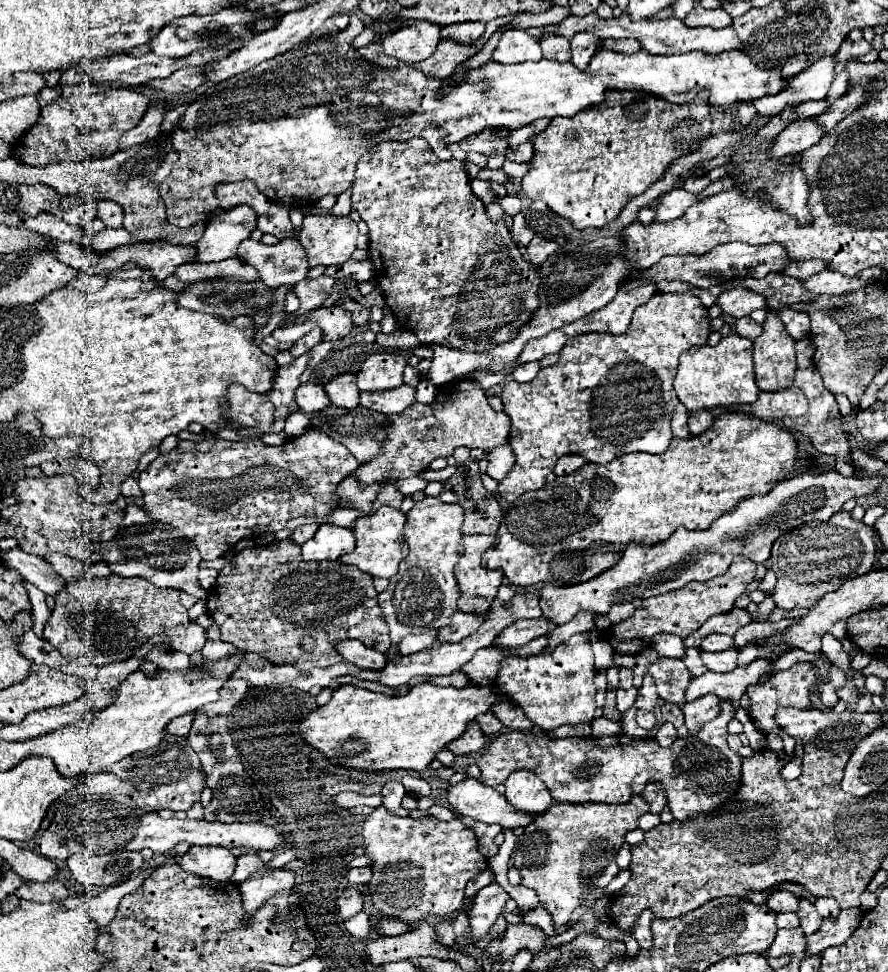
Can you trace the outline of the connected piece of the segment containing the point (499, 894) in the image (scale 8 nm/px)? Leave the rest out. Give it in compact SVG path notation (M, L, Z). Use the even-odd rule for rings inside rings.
M493 880L489 886L481 888L473 900L473 910L469 912L469 924L473 928L473 942L477 942L499 918L505 908L509 894Z

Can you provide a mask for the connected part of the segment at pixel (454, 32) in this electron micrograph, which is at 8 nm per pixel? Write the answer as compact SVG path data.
M463 22L463 24L443 26L443 36L451 38L459 44L473 44L483 32L485 32L485 24L477 24L477 22Z

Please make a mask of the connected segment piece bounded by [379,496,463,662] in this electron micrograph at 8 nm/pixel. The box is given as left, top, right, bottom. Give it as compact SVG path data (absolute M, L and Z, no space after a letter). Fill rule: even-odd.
M427 496L425 500L415 502L415 506L409 510L405 526L409 556L401 562L399 572L389 580L387 590L379 594L379 604L391 630L391 648L387 652L389 662L401 658L399 654L395 654L395 646L401 642L403 636L447 626L453 612L457 612L461 590L457 586L453 568L463 554L461 524L463 508L455 504L445 504L439 498Z

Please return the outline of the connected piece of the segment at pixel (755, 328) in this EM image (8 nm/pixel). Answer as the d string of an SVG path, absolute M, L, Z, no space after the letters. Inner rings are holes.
M749 316L745 318L737 318L735 322L735 330L739 336L743 338L749 338L749 340L755 340L759 334L761 334L761 326L757 322L753 322Z

